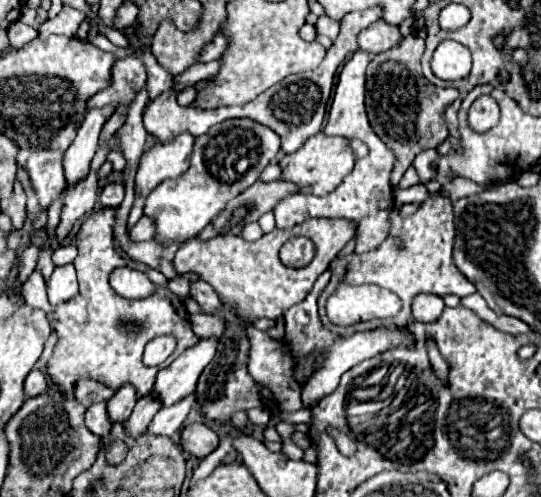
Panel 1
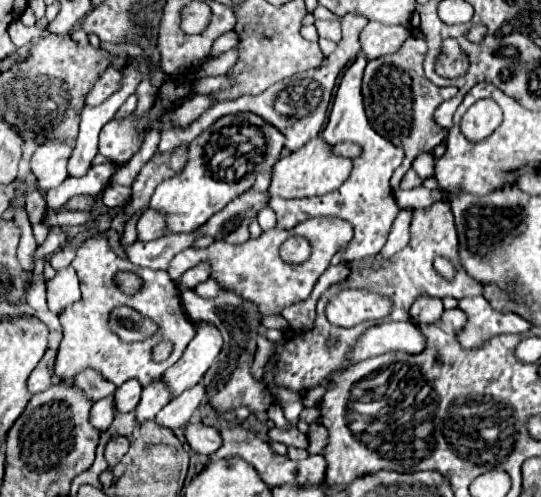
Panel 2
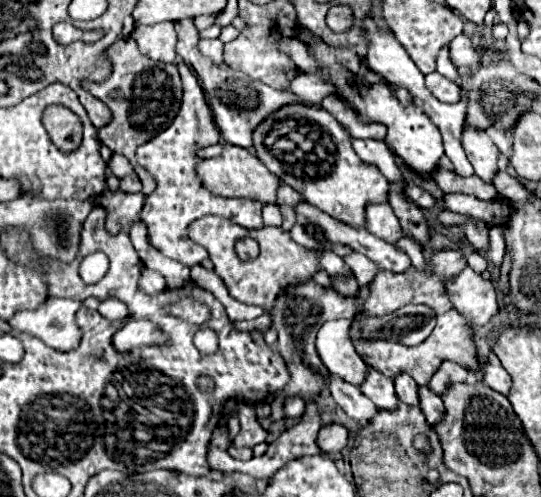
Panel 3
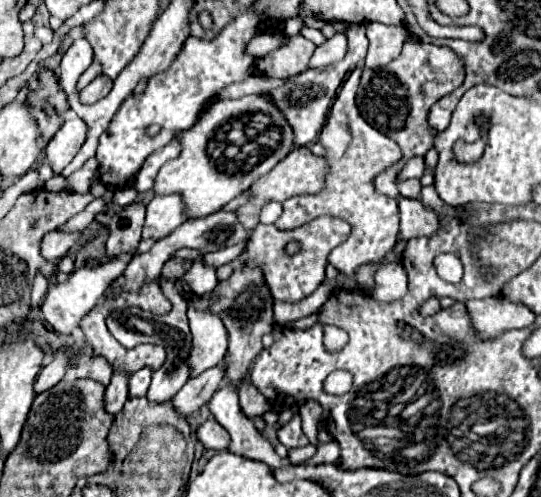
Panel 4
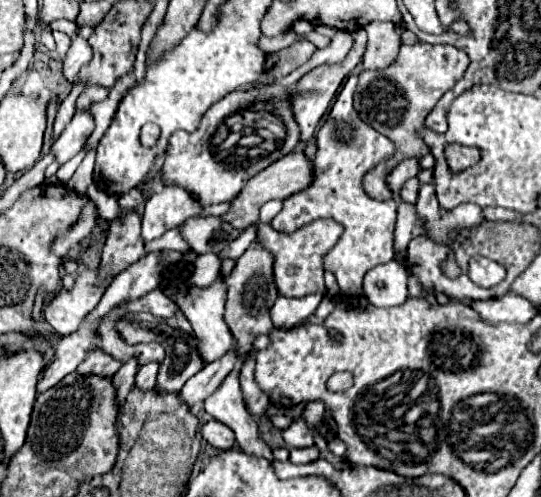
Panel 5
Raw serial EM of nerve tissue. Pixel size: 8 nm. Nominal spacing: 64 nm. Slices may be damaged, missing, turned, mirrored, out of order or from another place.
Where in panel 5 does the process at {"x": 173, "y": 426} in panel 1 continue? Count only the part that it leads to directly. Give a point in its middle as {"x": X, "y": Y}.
{"x": 200, "y": 387}

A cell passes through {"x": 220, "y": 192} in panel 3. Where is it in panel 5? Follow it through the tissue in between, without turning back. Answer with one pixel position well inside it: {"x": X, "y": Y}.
{"x": 291, "y": 175}

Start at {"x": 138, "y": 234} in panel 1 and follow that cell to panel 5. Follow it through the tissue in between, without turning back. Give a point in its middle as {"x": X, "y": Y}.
{"x": 169, "y": 208}

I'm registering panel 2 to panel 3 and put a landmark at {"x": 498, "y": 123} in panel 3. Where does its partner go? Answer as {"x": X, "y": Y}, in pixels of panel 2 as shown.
{"x": 42, "y": 123}

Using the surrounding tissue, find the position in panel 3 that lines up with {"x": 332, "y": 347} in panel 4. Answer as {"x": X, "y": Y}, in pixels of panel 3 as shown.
{"x": 208, "y": 347}

